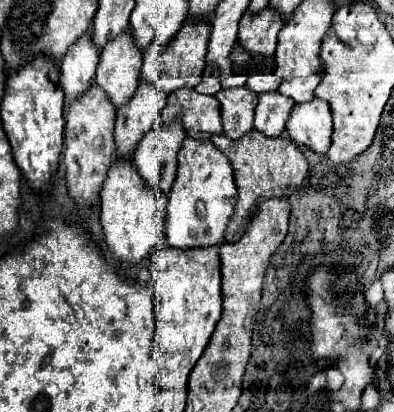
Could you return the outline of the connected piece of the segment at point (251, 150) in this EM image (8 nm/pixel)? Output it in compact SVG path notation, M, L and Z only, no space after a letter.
M250 130L248 134L244 134L238 140L230 140L224 134L218 134L218 138L214 138L212 142L220 148L222 154L228 156L228 160L234 168L238 202L236 202L234 214L228 222L228 228L224 232L224 238L230 242L236 242L242 238L248 218L252 218L258 202L262 202L266 198L284 198L294 192L294 186L296 186L296 190L300 188L302 180L308 176L308 162L304 158L304 154L300 152L300 148L294 146L294 142L290 142L286 136L266 138L264 134L258 134L258 130Z

